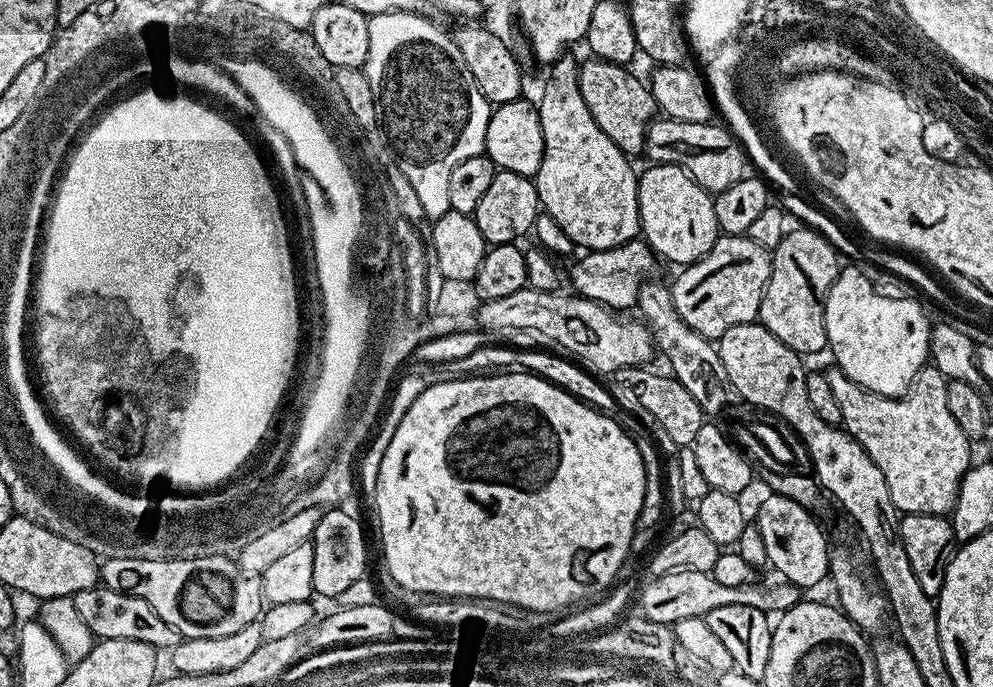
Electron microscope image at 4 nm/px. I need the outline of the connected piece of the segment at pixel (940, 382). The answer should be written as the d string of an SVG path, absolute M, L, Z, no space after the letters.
M929 362L920 369L912 381L911 388L903 396L880 396L876 392L869 392L855 379L844 373L844 369L833 366L827 369L826 375L830 380L830 390L834 390L834 398L838 401L838 410L842 410L842 427L870 454L874 466L882 470L886 478L886 486L890 490L890 498L894 502L897 513L934 514L948 516L952 507L956 505L956 495L960 492L960 483L968 473L973 463L973 445L968 435L954 422L954 414L950 414L950 406L946 402L948 386L946 377L941 374L936 365Z

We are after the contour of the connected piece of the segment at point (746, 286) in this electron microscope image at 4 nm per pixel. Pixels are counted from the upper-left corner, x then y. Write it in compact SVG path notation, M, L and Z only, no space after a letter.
M727 234L721 235L714 242L714 246L700 260L695 260L694 263L681 267L680 272L676 276L676 281L671 281L670 289L672 291L673 304L677 308L678 314L684 319L686 326L692 327L694 331L702 335L711 342L719 341L722 334L726 334L726 330L730 330L730 326L738 326L739 324L751 324L759 317L760 303L764 297L764 288L768 284L768 279L772 273L772 258L769 249L758 246L758 242L754 242L747 234L743 236L730 236Z

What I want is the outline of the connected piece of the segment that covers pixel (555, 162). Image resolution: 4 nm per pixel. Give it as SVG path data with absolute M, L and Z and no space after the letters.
M566 56L559 57L551 63L548 81L544 84L544 93L538 99L540 109L540 125L542 126L542 142L544 153L537 170L534 183L540 199L541 209L558 222L562 230L572 239L573 245L581 249L597 252L607 248L617 248L628 240L635 240L641 235L640 207L638 206L637 169L628 165L629 157L606 134L602 134L602 126L594 122L594 116L582 102L582 92L578 86L579 65Z

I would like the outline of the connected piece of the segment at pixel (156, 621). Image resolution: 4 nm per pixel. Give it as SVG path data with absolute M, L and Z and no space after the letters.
M103 586L87 588L72 597L74 610L82 617L82 622L92 631L93 637L100 640L133 640L146 642L157 650L171 650L180 645L180 631L170 622L158 618L154 606L150 602L142 602L142 598L131 596L125 592L115 592Z

